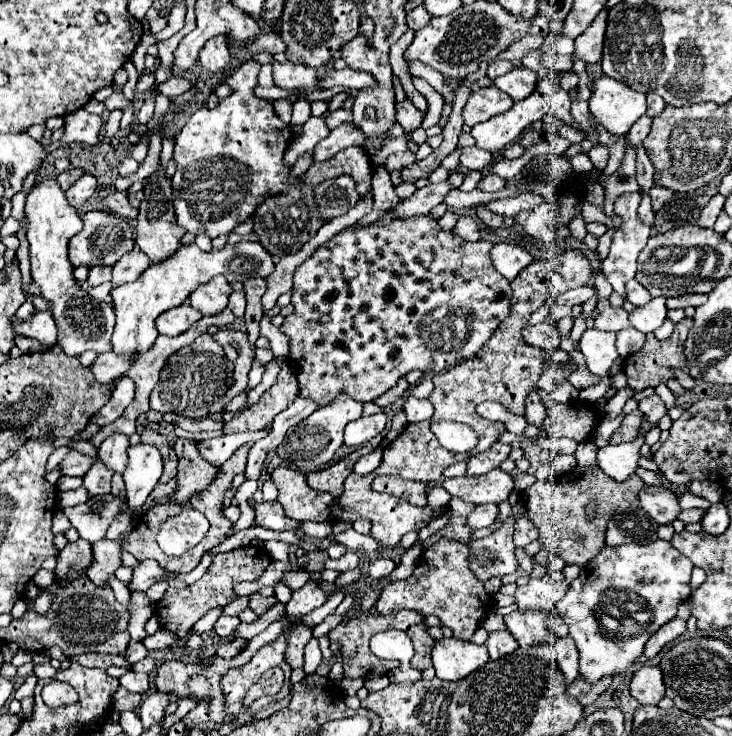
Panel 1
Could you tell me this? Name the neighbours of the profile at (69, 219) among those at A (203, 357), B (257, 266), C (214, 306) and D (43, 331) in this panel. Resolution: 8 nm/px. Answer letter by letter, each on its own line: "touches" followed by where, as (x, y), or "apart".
A: apart
B: touches (113, 328)
C: apart
D: touches (55, 324)

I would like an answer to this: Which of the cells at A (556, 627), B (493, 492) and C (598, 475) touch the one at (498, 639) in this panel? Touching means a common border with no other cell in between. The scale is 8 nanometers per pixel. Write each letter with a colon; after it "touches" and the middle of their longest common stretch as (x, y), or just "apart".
A: apart
B: apart
C: apart

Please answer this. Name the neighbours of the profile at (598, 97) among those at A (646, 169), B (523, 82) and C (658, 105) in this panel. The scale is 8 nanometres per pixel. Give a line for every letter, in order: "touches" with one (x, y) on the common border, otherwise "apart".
A: apart
B: apart
C: touches (646, 103)

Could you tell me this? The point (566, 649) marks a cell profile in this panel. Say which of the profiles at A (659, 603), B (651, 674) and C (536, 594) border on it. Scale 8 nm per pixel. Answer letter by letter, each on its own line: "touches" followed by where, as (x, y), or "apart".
A: touches (577, 650)
B: apart
C: apart

